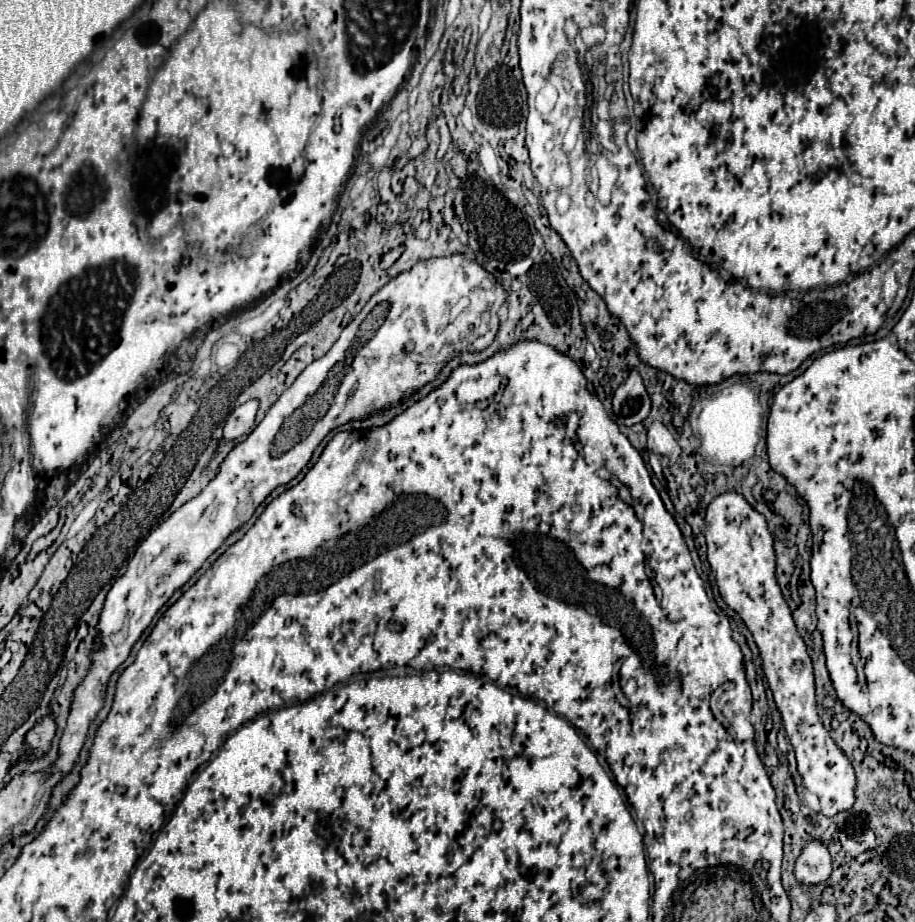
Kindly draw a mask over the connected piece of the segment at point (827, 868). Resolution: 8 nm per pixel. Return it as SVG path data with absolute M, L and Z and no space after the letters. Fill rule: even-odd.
M809 842L803 854L795 862L795 878L799 882L821 884L831 876L831 856L813 856L813 842Z

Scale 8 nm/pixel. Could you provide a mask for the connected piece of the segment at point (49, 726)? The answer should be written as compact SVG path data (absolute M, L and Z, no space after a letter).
M49 712L39 724L33 726L33 730L29 730L25 738L25 744L31 748L31 756L43 756L49 750L53 734L55 734L55 722Z

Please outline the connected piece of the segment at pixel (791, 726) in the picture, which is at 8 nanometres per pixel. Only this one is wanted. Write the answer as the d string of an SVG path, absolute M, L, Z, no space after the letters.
M721 494L707 506L705 538L707 562L715 574L719 594L741 616L759 648L765 678L781 712L783 728L795 748L797 772L803 778L803 786L819 796L821 814L835 816L849 810L855 804L855 770L819 720L811 658L775 580L773 536L765 518L741 494Z

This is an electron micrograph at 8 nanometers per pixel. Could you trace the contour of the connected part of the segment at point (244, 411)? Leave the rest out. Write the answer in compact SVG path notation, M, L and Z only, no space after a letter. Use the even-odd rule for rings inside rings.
M247 400L247 402L241 404L239 408L235 408L235 410L229 414L227 422L225 422L223 436L225 436L227 440L231 440L231 438L237 438L237 436L249 434L251 428L253 428L257 410L259 410L259 400Z

